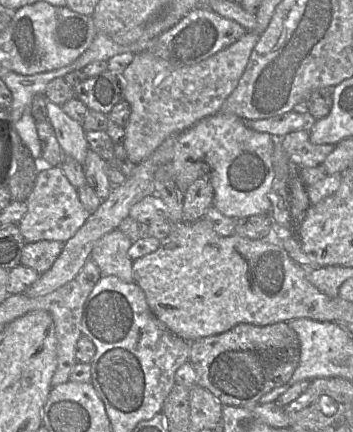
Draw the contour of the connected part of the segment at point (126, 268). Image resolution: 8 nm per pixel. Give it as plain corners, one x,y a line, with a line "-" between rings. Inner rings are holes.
118,228
105,234
93,246
89,258
99,269
100,276
116,276
121,281
134,282
132,261
127,251
130,239

